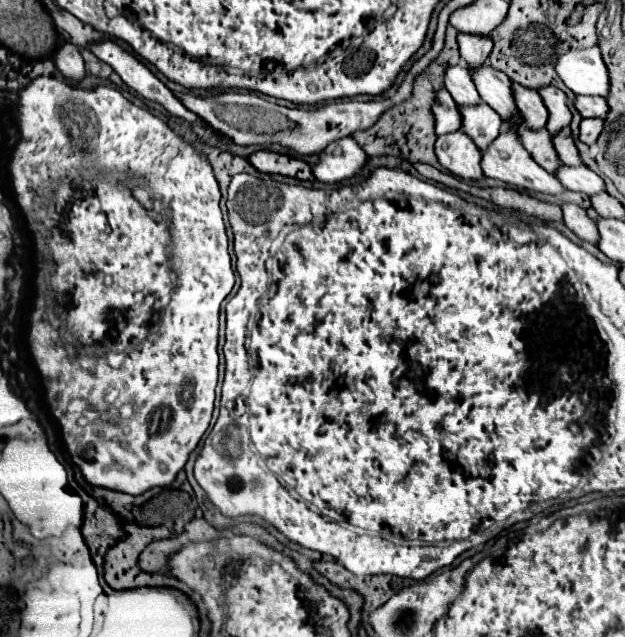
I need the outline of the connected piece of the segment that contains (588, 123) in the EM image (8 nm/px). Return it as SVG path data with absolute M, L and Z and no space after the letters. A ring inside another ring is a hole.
M586 118L580 124L580 140L588 146L592 146L596 142L596 138L602 134L604 130L604 120L602 118Z

